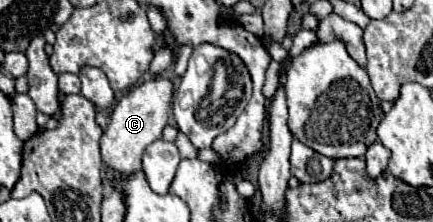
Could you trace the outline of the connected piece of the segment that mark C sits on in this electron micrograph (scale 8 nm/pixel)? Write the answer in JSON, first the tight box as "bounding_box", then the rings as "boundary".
{"bounding_box":[100,77,174,173],"boundary":[[[154,77],[150,81],[144,81],[140,87],[128,89],[112,109],[110,123],[104,129],[100,141],[104,165],[120,173],[136,173],[142,167],[144,149],[162,137],[162,129],[168,123],[172,99],[174,99],[174,83],[166,77]]]}

